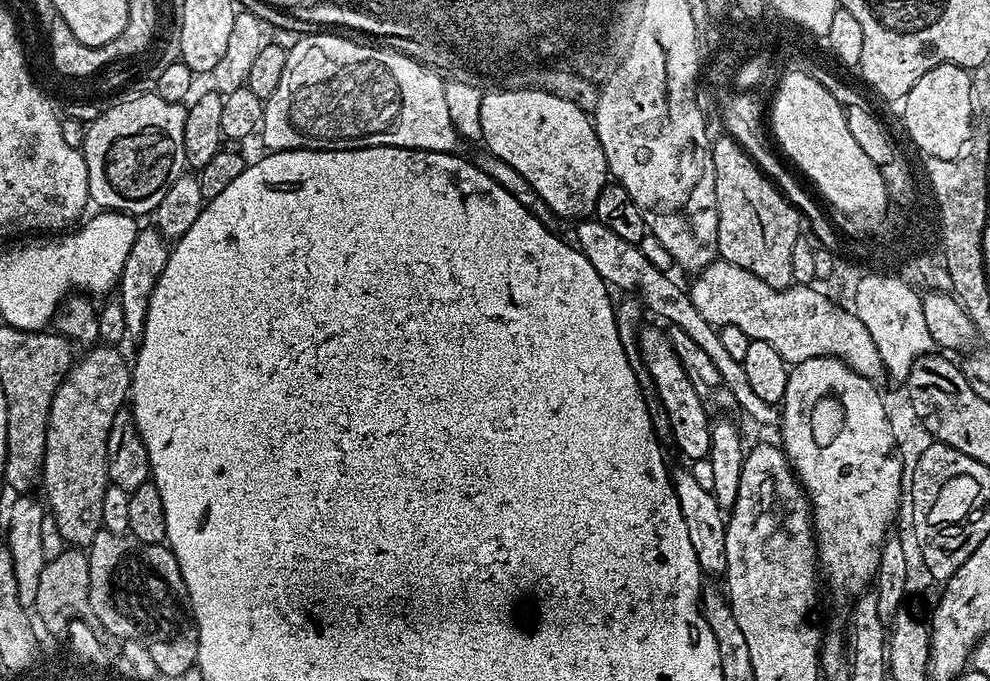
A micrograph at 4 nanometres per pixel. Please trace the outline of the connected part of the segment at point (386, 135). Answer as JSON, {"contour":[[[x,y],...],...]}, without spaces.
{"contour":[[[304,34],[301,41],[288,50],[282,79],[278,81],[274,94],[270,94],[270,98],[264,101],[264,122],[258,129],[258,136],[264,139],[265,149],[285,152],[287,148],[342,150],[394,146],[455,153],[456,143],[461,143],[462,138],[456,133],[454,122],[450,122],[444,89],[445,77],[404,52],[388,46],[376,47],[380,48],[355,44],[344,36]]]}

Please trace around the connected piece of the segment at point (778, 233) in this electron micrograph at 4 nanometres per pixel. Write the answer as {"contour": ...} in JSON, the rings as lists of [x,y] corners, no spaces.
{"contour":[[[727,134],[712,140],[714,194],[718,206],[718,256],[750,270],[766,286],[793,287],[794,242],[802,239],[802,217],[795,204]]]}

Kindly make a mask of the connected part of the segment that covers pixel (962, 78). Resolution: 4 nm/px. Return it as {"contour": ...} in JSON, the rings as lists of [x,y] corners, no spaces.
{"contour":[[[939,64],[934,70],[926,70],[914,86],[910,86],[910,94],[902,101],[904,107],[904,128],[916,148],[921,148],[924,156],[941,158],[955,156],[960,143],[964,140],[964,132],[968,132],[968,103],[973,100],[972,72],[957,64]]]}

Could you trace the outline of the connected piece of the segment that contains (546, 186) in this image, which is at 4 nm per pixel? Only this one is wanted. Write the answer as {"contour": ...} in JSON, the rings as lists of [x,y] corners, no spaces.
{"contour":[[[542,89],[485,91],[482,98],[482,144],[489,153],[518,170],[538,192],[538,198],[542,198],[542,202],[546,202],[546,206],[550,206],[550,210],[554,210],[554,214],[564,222],[579,222],[591,217],[596,211],[598,194],[610,180],[606,154],[602,154],[602,142],[598,142],[593,117],[574,106],[574,102]]]}

